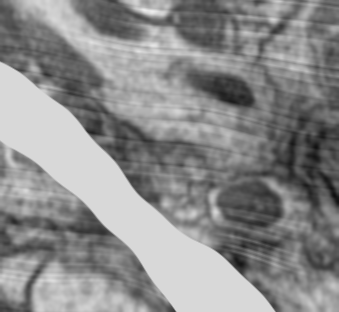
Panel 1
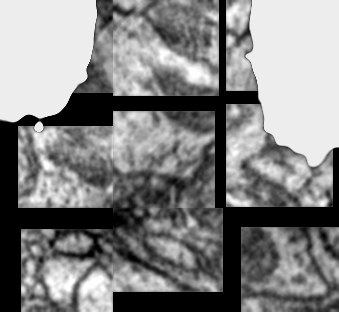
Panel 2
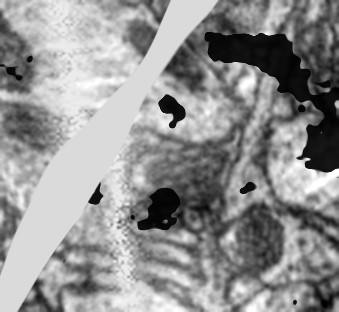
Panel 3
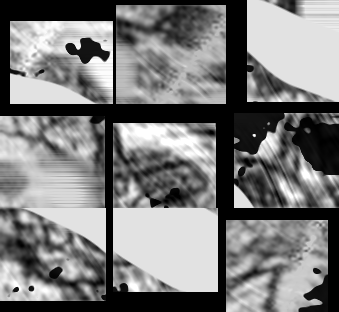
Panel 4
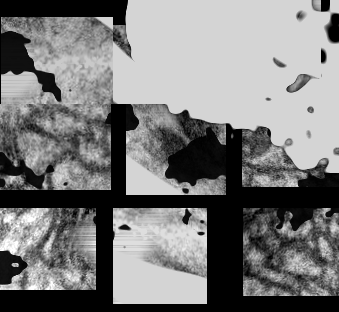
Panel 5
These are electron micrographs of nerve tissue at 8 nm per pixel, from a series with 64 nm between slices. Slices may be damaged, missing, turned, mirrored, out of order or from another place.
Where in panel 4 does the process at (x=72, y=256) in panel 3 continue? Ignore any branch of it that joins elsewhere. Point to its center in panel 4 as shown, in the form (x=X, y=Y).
(x=236, y=267)

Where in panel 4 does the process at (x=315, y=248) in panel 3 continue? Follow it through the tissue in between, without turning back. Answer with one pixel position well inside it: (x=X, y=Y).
(x=270, y=203)

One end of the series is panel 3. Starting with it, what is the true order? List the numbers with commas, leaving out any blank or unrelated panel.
3, 5, 2, 1, 4

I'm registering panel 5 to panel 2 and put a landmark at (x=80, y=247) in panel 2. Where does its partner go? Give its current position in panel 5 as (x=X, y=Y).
(x=54, y=119)

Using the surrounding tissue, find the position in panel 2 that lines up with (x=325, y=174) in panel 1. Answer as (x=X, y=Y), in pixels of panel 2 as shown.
(x=299, y=189)

